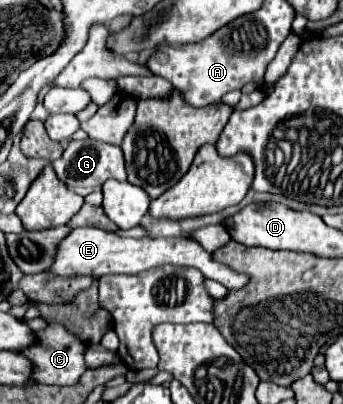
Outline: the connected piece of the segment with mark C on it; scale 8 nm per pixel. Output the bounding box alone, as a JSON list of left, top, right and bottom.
[23,323,85,385]

